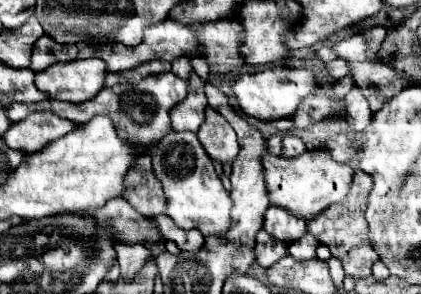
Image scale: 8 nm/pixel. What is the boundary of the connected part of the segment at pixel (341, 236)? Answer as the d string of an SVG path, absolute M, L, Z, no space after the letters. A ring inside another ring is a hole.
M362 190L352 192L350 202L346 200L342 204L334 204L334 206L326 208L326 212L322 212L310 224L310 232L320 236L322 244L326 244L330 248L332 256L342 260L346 274L352 276L352 278L364 278L364 276L372 274L370 268L378 260L378 254L374 252L374 248L368 242L368 226L366 226L366 220L364 220L364 208L366 208L364 202L366 202L366 192L364 194L362 194ZM350 230L352 230L352 234L348 234Z

